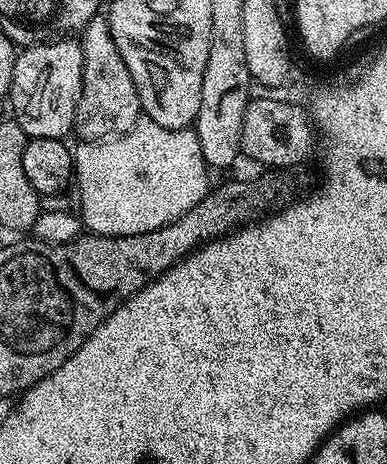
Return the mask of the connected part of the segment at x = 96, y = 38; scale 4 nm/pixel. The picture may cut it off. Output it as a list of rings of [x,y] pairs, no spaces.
[[[96,16],[81,32],[81,45],[84,54],[83,87],[80,102],[77,104],[74,122],[74,133],[85,142],[101,142],[104,138],[116,138],[119,134],[129,132],[133,124],[141,116],[137,88],[133,84],[133,76],[129,76],[129,68],[125,68],[125,60],[121,60],[121,52],[117,52],[117,44],[113,44],[113,36],[109,32],[106,17]]]

